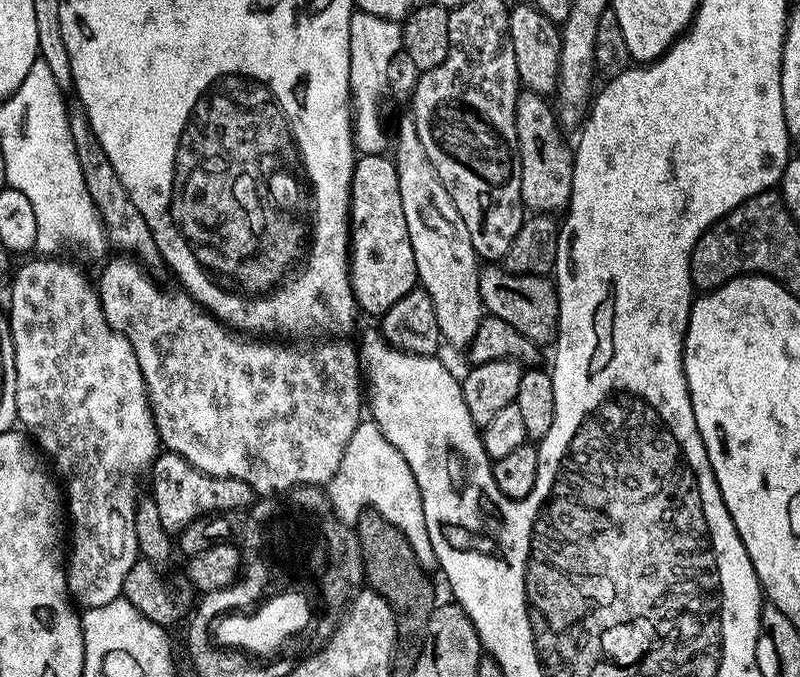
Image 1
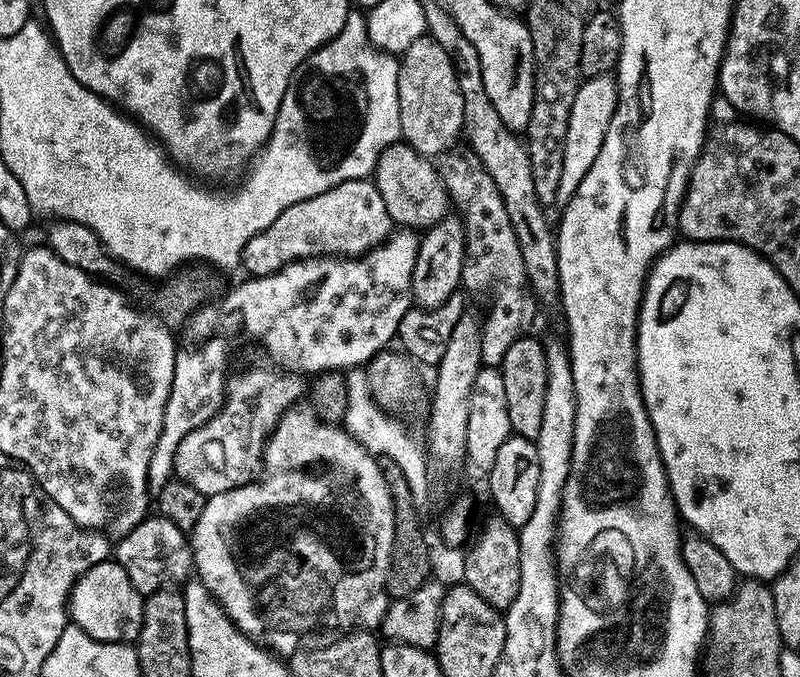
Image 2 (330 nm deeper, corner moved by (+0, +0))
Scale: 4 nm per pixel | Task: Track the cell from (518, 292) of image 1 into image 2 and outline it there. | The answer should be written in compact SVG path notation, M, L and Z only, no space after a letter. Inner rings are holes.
M392 144L380 153L374 173L374 183L393 225L404 230L427 230L450 212L448 191L444 189L444 178L431 159L415 152L408 144Z

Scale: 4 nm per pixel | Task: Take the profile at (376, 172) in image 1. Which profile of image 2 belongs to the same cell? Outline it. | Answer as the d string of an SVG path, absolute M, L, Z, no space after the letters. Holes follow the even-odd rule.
M371 179L343 180L338 186L318 194L314 198L306 198L278 214L262 234L252 234L244 241L242 268L249 277L273 276L280 268L294 263L296 260L311 260L318 256L334 256L337 258L355 258L371 252L384 243L394 231L390 213L386 210L386 202L382 202L382 194L378 194L375 183Z

